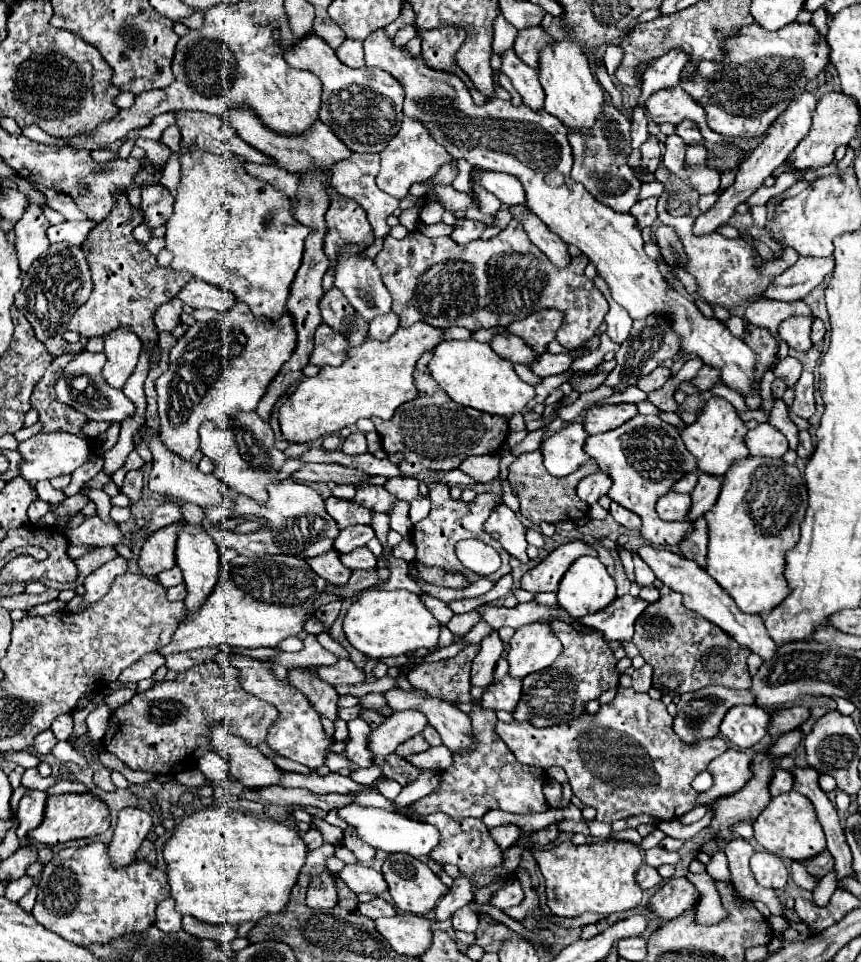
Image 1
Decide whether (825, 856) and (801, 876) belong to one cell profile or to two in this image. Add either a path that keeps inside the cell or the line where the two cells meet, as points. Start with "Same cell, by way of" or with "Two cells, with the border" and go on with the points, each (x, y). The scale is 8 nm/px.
Two cells, with the border (802, 861), (802, 863), (806, 866), (806, 869), (809, 871), (809, 874), (814, 879), (818, 879), (818, 881)

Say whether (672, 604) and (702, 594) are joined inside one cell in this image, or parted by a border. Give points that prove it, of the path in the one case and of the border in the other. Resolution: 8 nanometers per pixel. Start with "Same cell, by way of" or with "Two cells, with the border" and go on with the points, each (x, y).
Two cells, with the border (664, 585), (681, 594), (684, 605), (689, 610), (700, 614), (709, 622), (719, 626), (738, 645), (749, 649), (750, 653)

